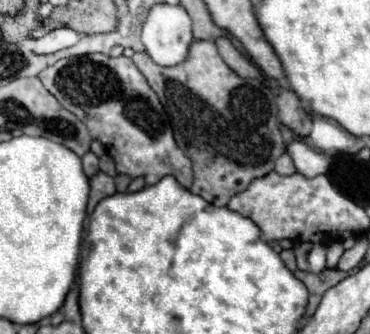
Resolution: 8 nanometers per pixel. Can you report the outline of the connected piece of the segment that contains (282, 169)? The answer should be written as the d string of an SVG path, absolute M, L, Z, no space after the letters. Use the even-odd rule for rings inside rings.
M282 154L276 160L276 172L282 174L282 176L290 176L290 174L296 172L296 166L292 166L292 158L288 158L288 154Z

